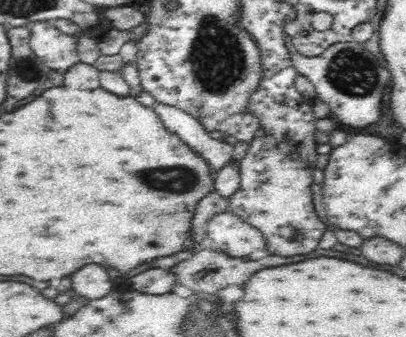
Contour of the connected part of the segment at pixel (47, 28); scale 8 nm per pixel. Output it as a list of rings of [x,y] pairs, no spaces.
[[[35,20],[30,24],[29,45],[48,68],[65,72],[70,66],[80,61],[76,49],[75,35],[66,34],[52,22]]]

